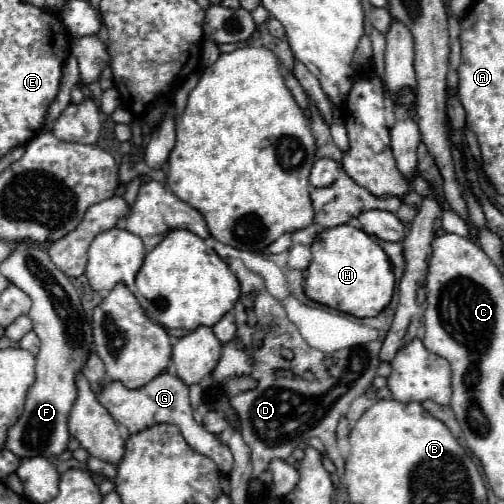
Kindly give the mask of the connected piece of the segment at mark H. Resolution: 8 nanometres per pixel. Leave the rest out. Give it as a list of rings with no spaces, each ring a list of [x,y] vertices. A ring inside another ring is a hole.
[[[354,225],[328,227],[310,245],[312,261],[306,269],[304,293],[316,303],[328,305],[352,317],[376,317],[392,299],[394,273],[384,249],[368,233]]]

